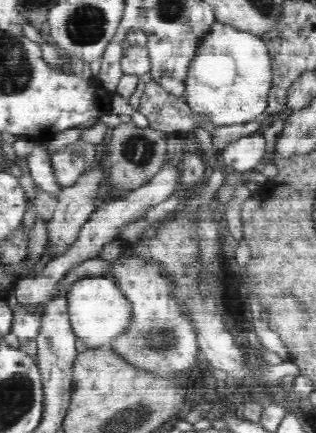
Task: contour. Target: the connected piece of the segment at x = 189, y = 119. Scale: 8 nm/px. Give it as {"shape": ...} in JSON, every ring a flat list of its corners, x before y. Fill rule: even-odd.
{"shape":[[154,80,145,83,138,111,148,118,152,129,167,135,194,129,204,129,212,134,220,126,208,115,192,109,184,99,173,98]]}

